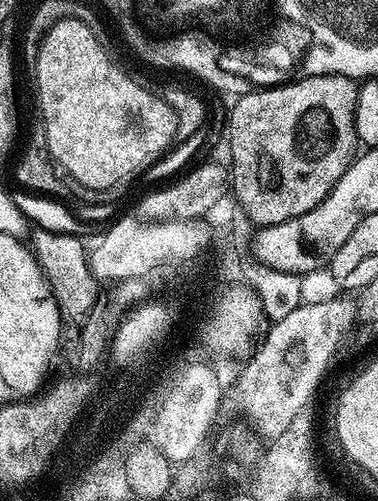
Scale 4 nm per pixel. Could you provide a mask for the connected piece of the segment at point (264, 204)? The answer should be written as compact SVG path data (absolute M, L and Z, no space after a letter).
M348 76L343 79L316 79L308 83L298 84L293 88L280 89L278 92L266 88L264 95L258 93L248 93L248 99L239 102L232 113L226 116L228 122L228 152L232 155L230 163L230 192L236 197L240 204L240 211L245 212L253 225L267 226L270 224L281 224L290 218L298 218L306 214L306 210L314 210L318 202L322 202L330 194L332 187L346 174L346 170L352 165L353 160L358 155L358 141L356 138L356 103L360 89L357 81Z

